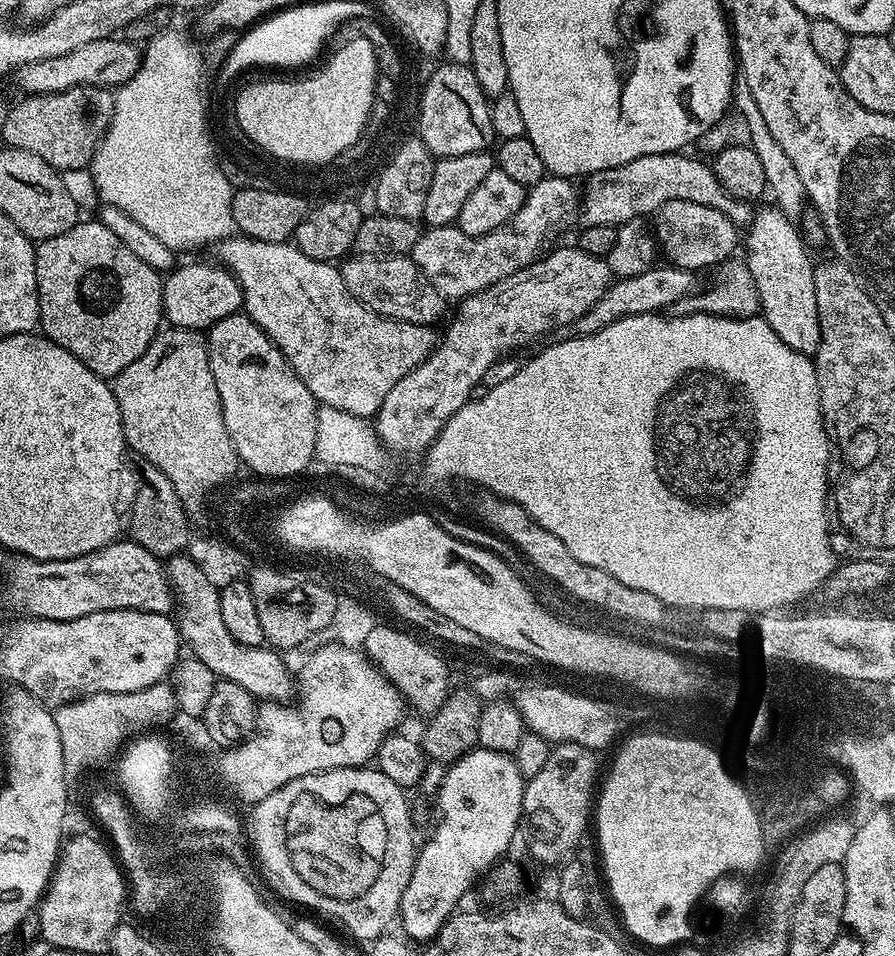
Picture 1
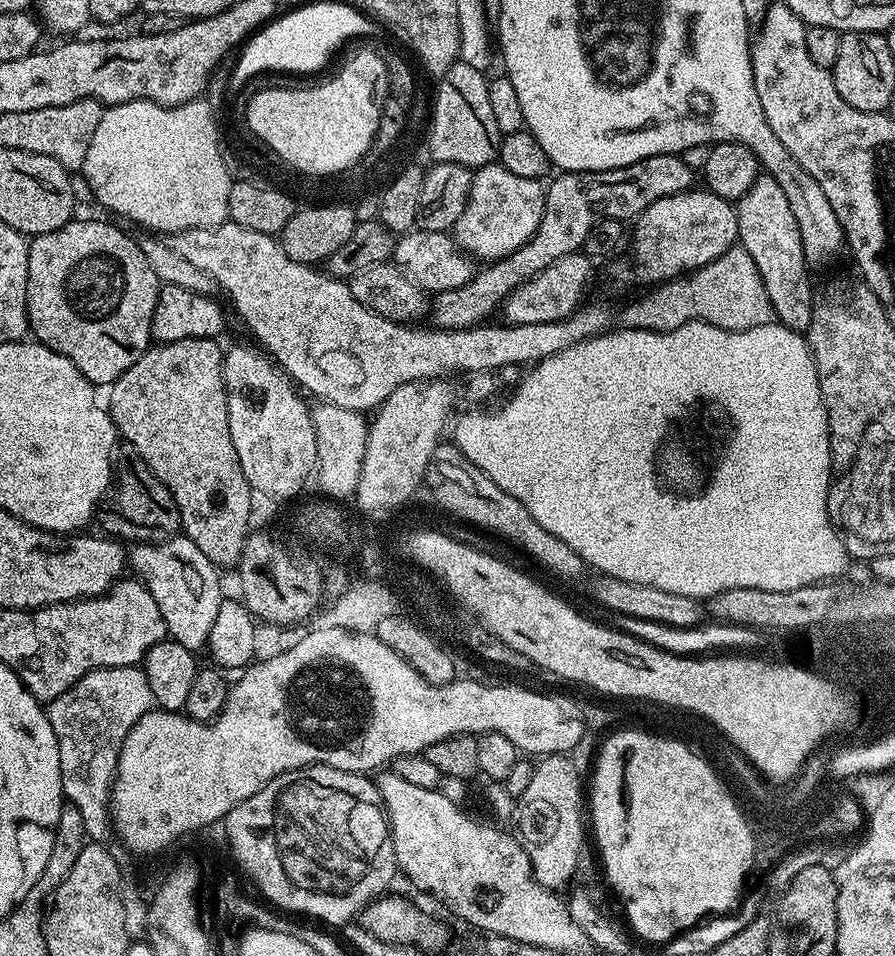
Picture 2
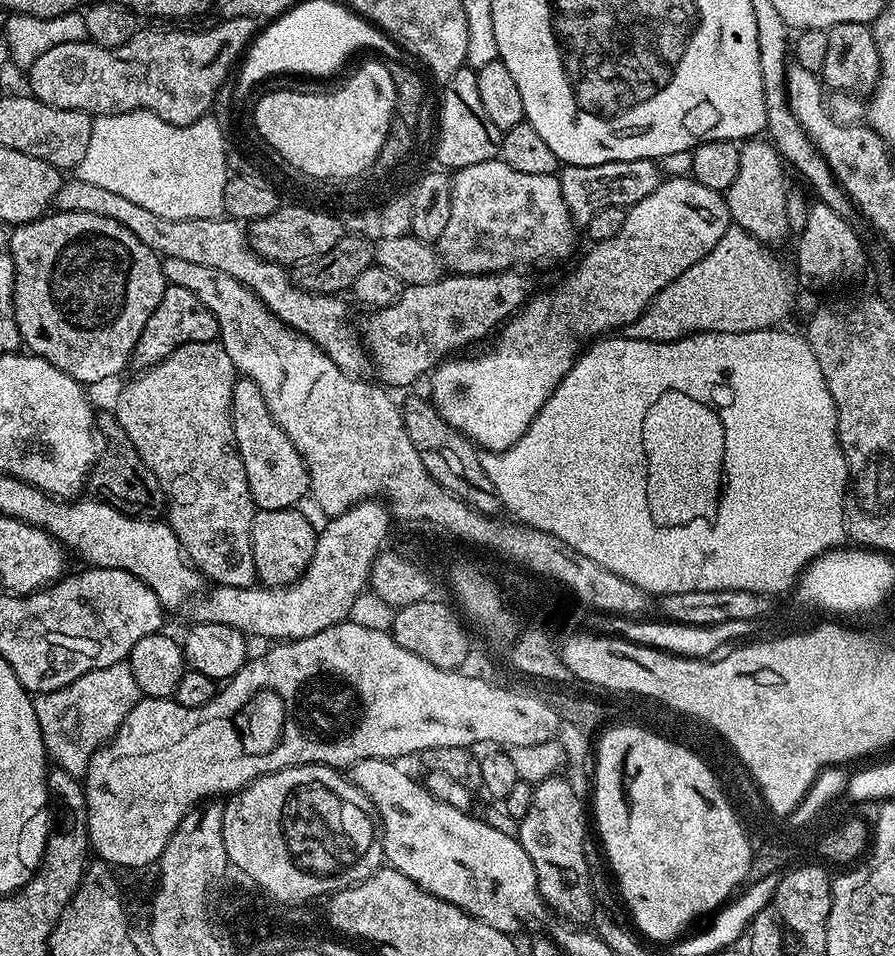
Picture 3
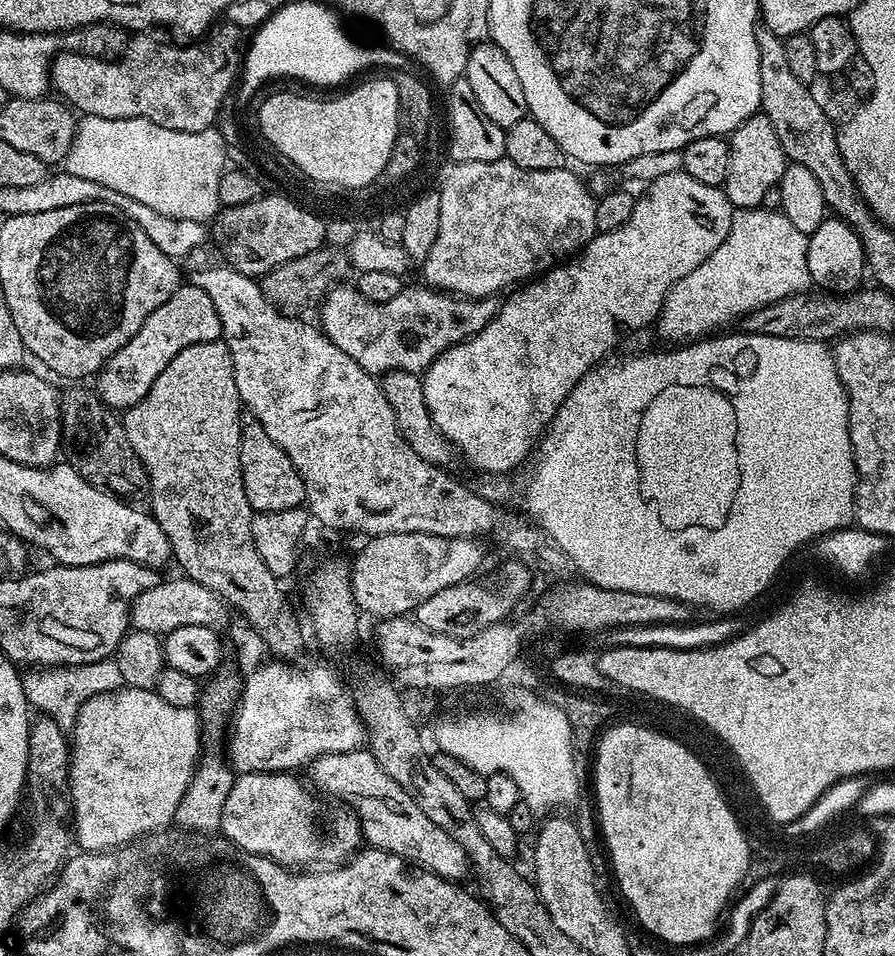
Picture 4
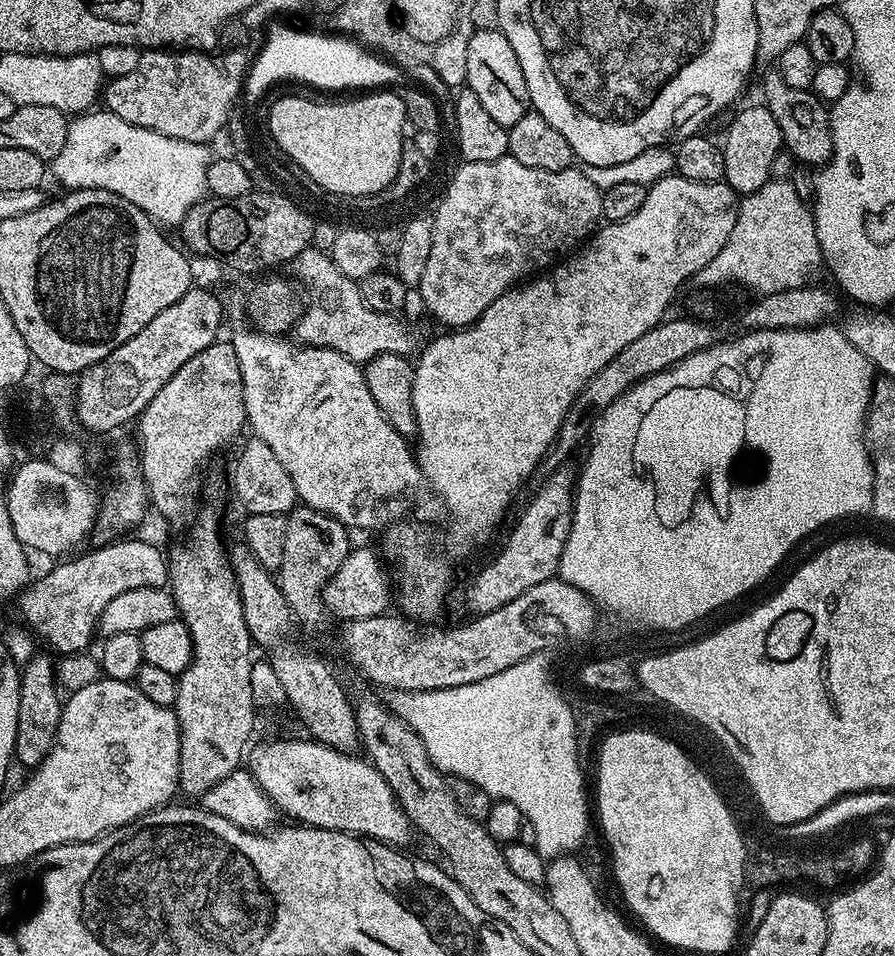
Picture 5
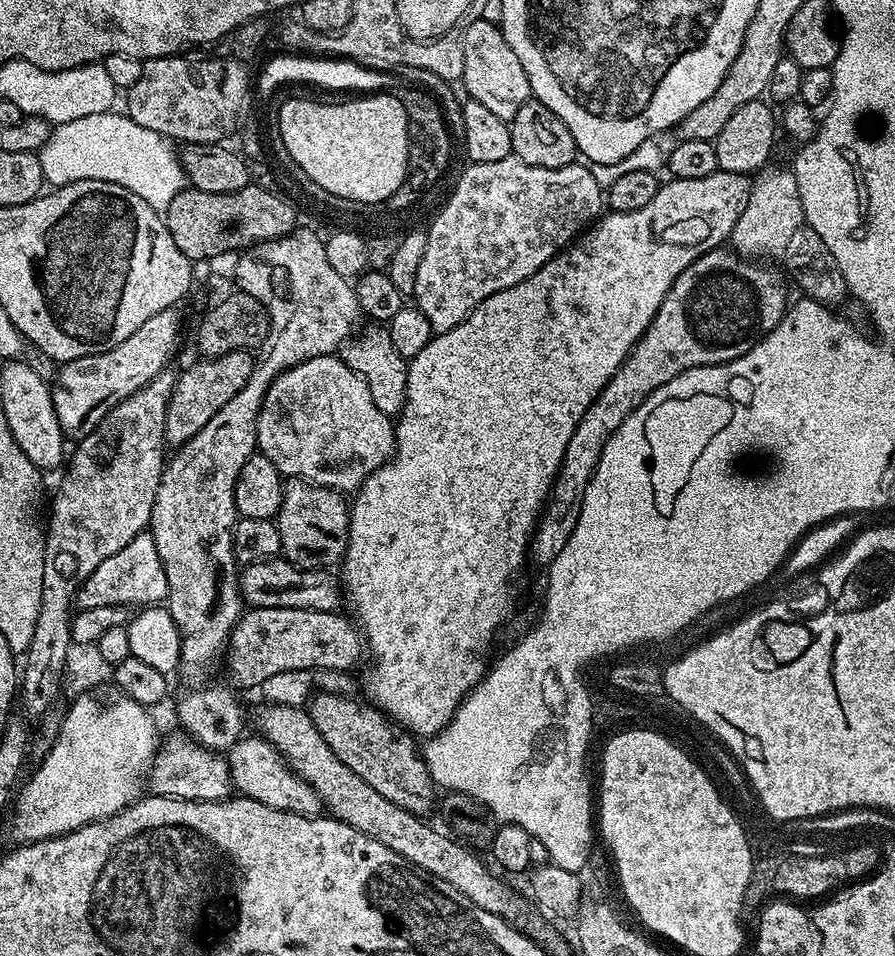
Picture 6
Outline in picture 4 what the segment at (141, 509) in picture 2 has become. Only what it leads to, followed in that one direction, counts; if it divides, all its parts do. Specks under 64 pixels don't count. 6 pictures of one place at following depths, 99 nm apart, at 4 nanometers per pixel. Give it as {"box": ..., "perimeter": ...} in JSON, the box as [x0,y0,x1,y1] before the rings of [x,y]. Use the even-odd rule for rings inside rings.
{"box":[60,386,148,498],"perimeter":[[[68,386],[60,392],[60,427],[63,435],[68,436],[76,444],[84,444],[84,453],[80,456],[78,471],[84,475],[86,482],[90,482],[96,488],[102,488],[105,492],[111,492],[113,496],[121,498],[133,498],[139,492],[148,492],[148,475],[138,458],[134,454],[134,446],[130,446],[130,438],[126,438],[123,419],[113,409],[107,407],[95,391],[84,386]]]}

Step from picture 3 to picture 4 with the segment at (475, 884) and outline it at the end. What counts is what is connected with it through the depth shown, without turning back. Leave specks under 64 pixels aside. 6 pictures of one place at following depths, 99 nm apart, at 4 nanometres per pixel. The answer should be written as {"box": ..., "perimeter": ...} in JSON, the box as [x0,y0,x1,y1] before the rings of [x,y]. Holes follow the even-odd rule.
{"box":[310,750,469,882],"perimeter":[[[357,750],[322,754],[312,761],[310,771],[313,789],[319,790],[325,797],[333,796],[340,800],[336,802],[351,808],[359,816],[363,839],[371,847],[400,856],[408,863],[430,870],[444,880],[460,882],[464,875],[469,875],[466,850],[462,850],[462,846],[458,846],[450,834],[446,834],[440,826],[434,826],[434,822],[422,814],[414,798],[410,798],[410,794],[406,794],[406,790],[402,790],[402,786],[398,786],[398,782],[394,782],[386,770],[382,770],[382,766],[378,766],[371,752]]]}

